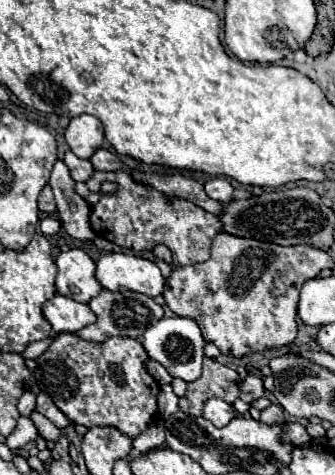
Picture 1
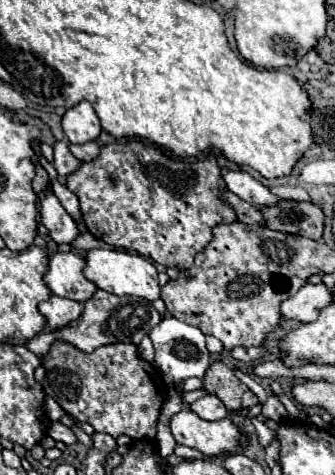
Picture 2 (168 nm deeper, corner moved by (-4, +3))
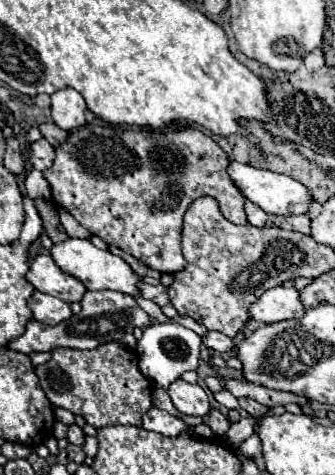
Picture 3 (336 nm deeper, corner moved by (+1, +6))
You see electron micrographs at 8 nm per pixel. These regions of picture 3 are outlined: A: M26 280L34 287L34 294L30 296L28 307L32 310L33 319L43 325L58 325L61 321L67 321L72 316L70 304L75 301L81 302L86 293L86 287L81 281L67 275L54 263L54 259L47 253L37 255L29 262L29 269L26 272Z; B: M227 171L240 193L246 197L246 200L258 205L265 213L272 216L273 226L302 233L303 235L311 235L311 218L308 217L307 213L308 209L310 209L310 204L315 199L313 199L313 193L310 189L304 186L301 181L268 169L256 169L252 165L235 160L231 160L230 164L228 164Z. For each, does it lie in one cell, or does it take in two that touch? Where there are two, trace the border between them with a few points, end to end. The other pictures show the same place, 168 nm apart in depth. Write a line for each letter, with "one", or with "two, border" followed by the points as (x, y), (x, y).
A: two, border (35, 290), (57, 296), (69, 304)
B: two, border (306, 214), (279, 214), (272, 217)

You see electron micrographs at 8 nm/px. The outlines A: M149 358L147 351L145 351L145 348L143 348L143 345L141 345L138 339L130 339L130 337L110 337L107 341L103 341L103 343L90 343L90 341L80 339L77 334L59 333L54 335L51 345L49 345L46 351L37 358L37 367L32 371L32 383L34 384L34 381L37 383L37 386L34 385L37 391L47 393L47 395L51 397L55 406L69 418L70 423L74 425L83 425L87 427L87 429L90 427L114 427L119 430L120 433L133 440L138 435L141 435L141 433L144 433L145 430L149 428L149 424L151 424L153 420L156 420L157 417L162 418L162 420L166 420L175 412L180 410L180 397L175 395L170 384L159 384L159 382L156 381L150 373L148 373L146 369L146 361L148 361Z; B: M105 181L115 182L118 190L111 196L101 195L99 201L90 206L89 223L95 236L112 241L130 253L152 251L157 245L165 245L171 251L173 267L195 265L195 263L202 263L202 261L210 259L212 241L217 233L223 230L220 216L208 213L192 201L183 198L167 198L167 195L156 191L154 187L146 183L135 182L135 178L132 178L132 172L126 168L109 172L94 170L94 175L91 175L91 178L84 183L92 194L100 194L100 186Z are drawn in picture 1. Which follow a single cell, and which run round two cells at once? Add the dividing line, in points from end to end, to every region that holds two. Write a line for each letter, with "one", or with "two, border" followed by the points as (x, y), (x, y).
A: two, border (160, 384), (157, 396), (157, 413), (159, 416)
B: one

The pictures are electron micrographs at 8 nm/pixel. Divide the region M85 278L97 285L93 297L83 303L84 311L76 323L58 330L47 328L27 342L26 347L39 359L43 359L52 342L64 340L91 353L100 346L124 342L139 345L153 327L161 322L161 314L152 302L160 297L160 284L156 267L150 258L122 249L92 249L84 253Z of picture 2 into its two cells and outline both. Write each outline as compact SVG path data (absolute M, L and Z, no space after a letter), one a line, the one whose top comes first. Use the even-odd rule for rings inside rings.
M106 248L92 249L84 253L85 278L97 285L98 289L105 290L117 296L137 296L150 300L151 303L160 297L160 284L156 267L150 258L138 253L122 249Z
M98 289L90 300L83 303L84 311L76 323L58 330L47 328L27 342L26 347L39 359L43 359L49 351L52 342L64 340L82 350L91 353L100 346L124 342L139 345L142 338L148 336L153 327L161 322L161 314L155 310L150 300L137 296L117 296Z

